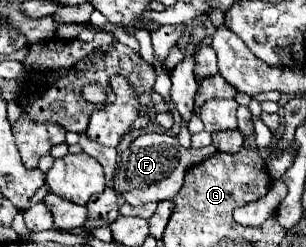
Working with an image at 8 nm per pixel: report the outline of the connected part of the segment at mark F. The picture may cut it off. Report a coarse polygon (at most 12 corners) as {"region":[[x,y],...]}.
{"region":[[145,132],[123,152],[115,188],[139,206],[171,200],[191,164],[217,152]]}

